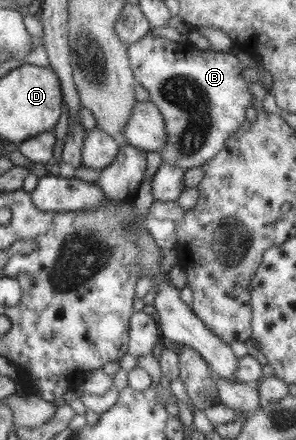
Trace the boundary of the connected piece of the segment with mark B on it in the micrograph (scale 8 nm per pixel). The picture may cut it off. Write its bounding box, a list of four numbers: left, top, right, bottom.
[127,32,254,170]

